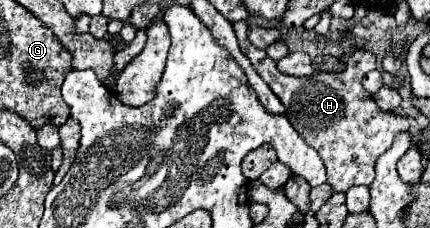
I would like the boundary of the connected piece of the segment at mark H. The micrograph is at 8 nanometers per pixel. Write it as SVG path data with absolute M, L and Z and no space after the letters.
M245 20L235 22L233 28L237 32L241 52L251 60L257 74L281 100L293 128L297 128L303 140L319 152L327 168L327 182L333 186L333 192L347 192L351 186L359 184L369 186L375 178L373 166L377 158L389 150L389 146L397 138L397 132L409 130L409 120L405 116L383 112L375 104L371 94L361 86L363 76L377 66L375 54L367 50L357 50L347 60L347 66L341 72L319 72L309 78L293 78L281 74L277 70L277 62L271 60L265 50L255 48L247 40Z

